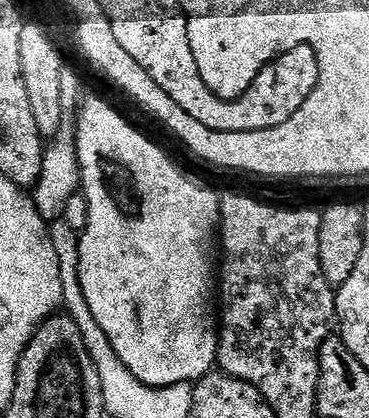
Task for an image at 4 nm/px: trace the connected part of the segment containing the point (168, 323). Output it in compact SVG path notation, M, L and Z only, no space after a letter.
M90 99L81 104L78 115L78 152L79 169L82 173L81 190L89 203L88 221L81 228L78 240L80 253L80 281L85 291L85 300L96 317L96 325L104 329L108 341L112 341L112 349L116 357L136 377L149 387L167 387L177 383L191 385L215 370L218 361L218 332L220 315L216 310L216 240L220 235L220 195L209 191L198 183L193 183L186 175L178 172L178 167L153 143L145 139L120 112L109 107L102 99Z

